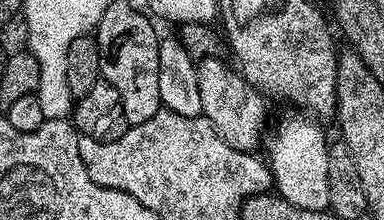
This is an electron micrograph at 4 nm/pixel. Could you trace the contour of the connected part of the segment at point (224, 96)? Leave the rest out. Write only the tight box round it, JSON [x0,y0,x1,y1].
[196,56,266,153]

